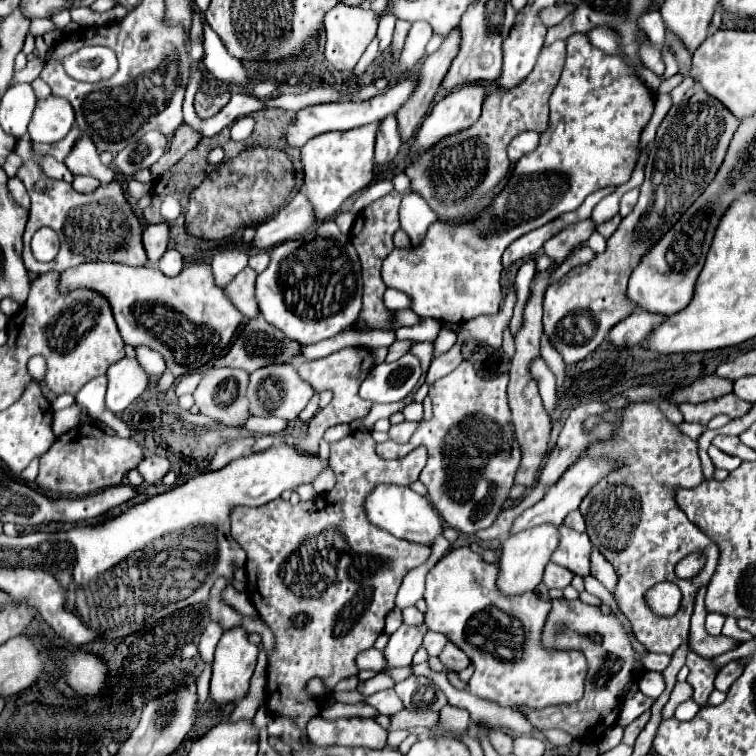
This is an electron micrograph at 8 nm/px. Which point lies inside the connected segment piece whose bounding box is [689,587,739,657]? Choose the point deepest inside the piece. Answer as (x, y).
(700, 641)

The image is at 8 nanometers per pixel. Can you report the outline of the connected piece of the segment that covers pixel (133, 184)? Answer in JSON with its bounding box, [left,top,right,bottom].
[127,179,153,199]

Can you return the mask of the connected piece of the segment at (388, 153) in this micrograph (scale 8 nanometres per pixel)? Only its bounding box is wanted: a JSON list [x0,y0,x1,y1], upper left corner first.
[375,117,401,163]

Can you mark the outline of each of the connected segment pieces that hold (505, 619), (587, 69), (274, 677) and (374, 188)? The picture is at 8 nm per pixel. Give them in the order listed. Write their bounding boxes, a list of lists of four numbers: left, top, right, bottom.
[[425,547,587,709],[381,33,655,323],[231,431,431,733],[351,181,393,215]]

